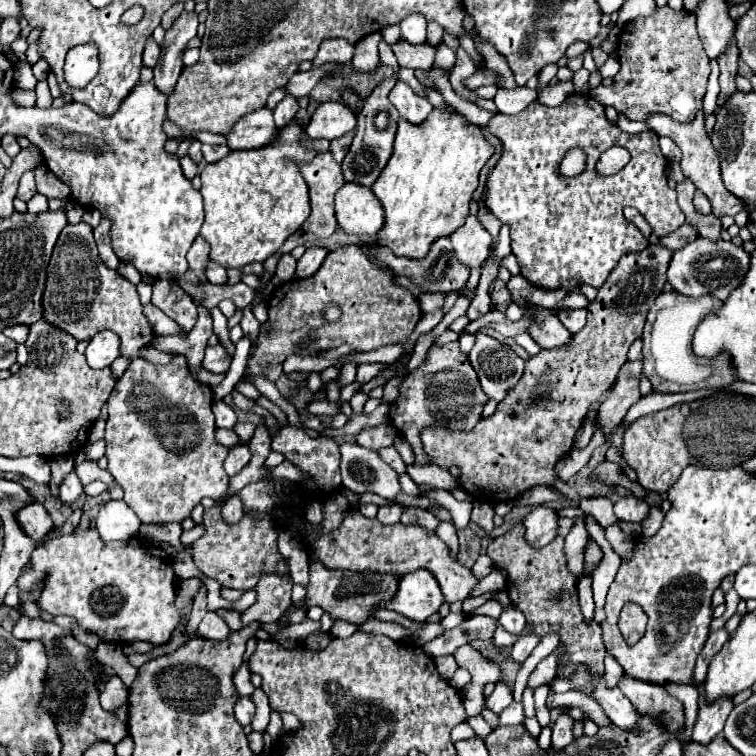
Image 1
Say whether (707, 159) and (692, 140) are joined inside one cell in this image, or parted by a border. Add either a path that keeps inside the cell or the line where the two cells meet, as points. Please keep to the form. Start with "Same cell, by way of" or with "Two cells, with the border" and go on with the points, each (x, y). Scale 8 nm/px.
Same cell, by way of (697, 151)

